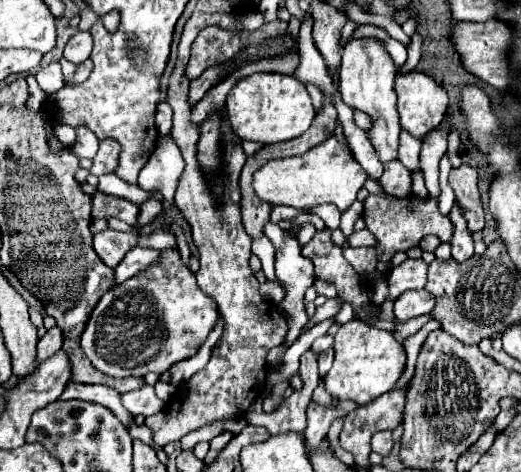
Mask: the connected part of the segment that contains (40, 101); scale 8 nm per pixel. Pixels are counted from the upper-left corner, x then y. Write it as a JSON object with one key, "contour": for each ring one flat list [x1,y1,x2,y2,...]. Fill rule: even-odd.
{"contour":[[28,75,26,81,28,81,28,87,30,87,28,109,36,109,36,111,40,111,40,109,46,105,48,95,46,95,44,91,40,91,40,87,38,87,38,83,36,83,36,79,34,79,34,75]]}

